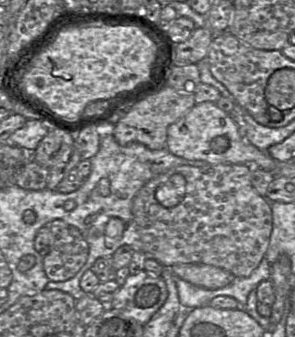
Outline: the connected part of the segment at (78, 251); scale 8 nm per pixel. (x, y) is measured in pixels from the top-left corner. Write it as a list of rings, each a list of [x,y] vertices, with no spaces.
[[[55,219],[48,225],[51,231],[49,253],[43,259],[43,267],[50,281],[66,281],[86,263],[89,245],[85,239],[78,239],[69,232],[69,224]]]

